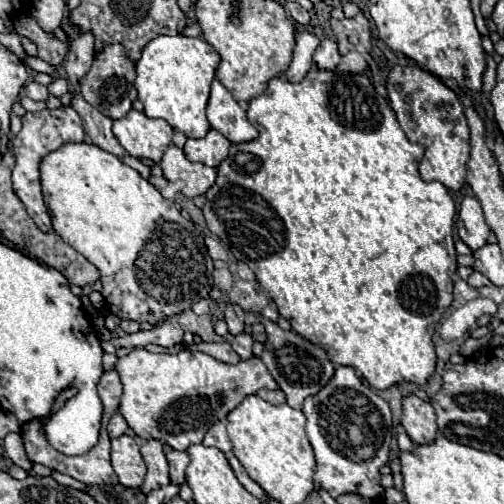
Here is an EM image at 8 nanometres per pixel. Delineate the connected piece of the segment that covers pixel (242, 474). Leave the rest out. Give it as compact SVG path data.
M228 454L228 462L230 462L230 466L232 466L232 470L234 470L236 478L238 478L238 482L240 482L252 496L256 496L258 500L266 502L266 500L268 500L268 494L262 490L260 484L256 484L256 482L246 474L246 470L244 470L244 466L238 462L238 458L232 456L232 454Z

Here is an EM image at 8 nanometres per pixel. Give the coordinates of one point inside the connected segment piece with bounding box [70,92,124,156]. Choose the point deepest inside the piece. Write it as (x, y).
(98, 127)

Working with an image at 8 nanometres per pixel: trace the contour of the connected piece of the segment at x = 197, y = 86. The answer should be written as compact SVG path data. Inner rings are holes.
M156 36L150 40L140 60L136 62L138 100L144 104L144 114L150 118L166 120L174 130L186 134L188 138L202 138L210 130L206 118L206 104L210 94L210 82L216 74L220 56L204 38L176 36Z

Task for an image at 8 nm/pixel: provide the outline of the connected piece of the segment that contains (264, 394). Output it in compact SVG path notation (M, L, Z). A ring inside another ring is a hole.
M260 390L258 396L270 404L284 404L286 402L286 396L282 390Z

